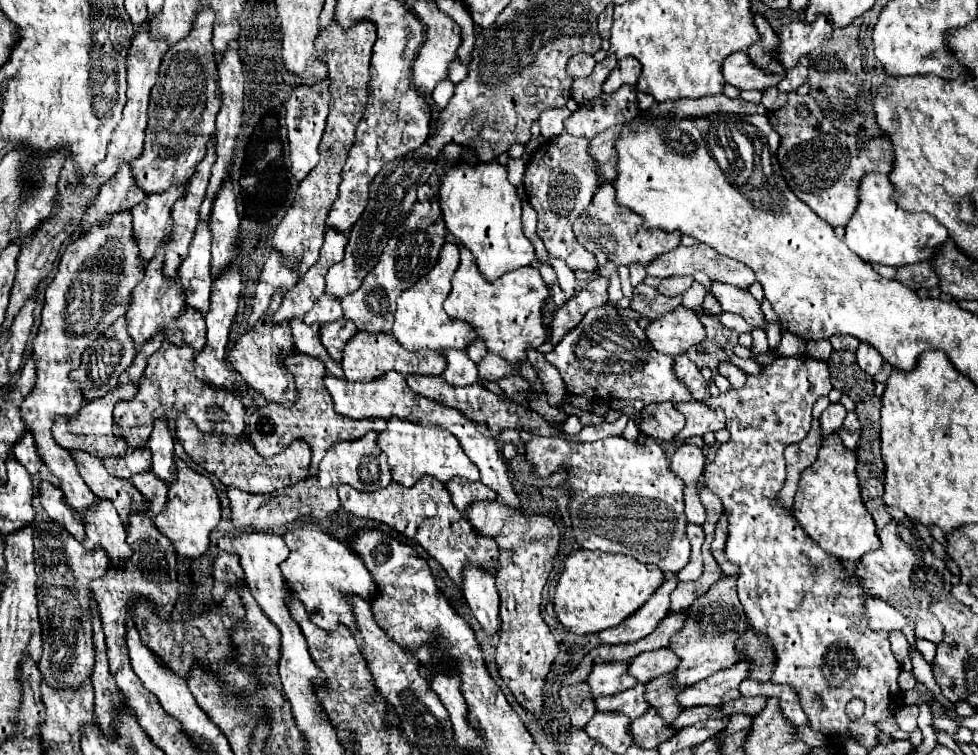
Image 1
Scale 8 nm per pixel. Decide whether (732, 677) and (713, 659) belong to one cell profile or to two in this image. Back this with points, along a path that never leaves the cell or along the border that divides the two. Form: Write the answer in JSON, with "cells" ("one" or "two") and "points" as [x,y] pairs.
{"cells":"two","points":[[684,687],[694,686],[697,682],[710,678],[713,674],[718,674],[719,670],[731,668],[731,666],[743,660]]}

